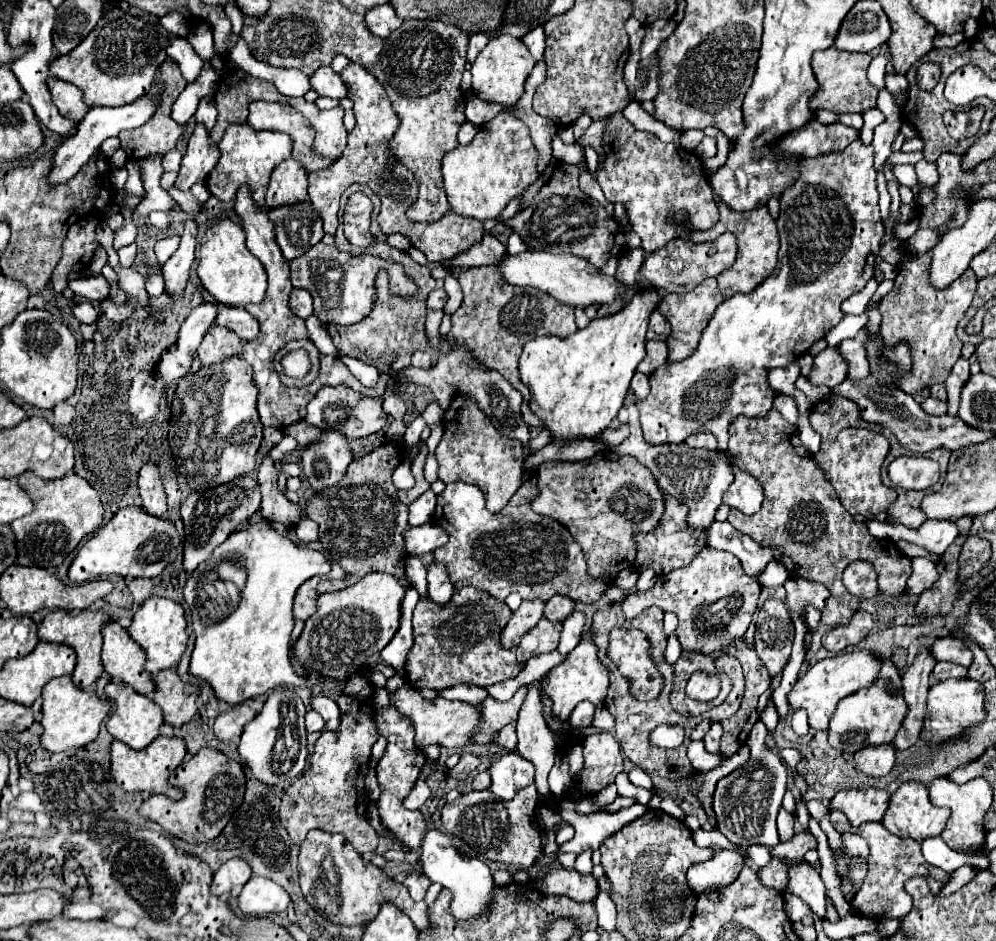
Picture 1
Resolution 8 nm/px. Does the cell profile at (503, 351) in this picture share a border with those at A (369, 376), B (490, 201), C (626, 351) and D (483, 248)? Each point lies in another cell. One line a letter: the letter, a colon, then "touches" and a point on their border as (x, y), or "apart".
A: apart
B: apart
C: touches (521, 352)
D: touches (477, 265)

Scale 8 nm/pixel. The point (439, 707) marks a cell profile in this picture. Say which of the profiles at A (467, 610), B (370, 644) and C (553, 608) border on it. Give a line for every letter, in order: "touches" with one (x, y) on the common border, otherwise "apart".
A: touches (411, 687)
B: apart
C: apart

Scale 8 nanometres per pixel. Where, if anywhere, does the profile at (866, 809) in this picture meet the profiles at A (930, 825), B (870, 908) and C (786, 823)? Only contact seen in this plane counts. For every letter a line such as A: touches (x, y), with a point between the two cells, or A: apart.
A: touches (886, 809)
B: touches (843, 813)
C: apart

